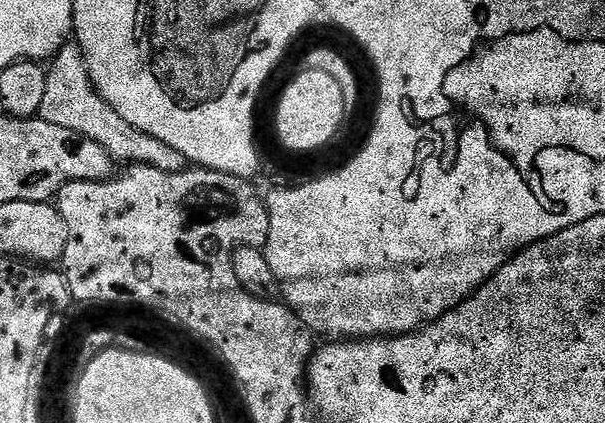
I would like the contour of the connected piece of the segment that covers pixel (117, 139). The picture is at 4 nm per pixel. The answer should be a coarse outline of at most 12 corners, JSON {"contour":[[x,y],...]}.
{"contour":[[78,44],[50,62],[39,117],[116,162],[180,173],[181,151],[125,123]]}

